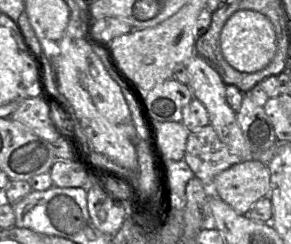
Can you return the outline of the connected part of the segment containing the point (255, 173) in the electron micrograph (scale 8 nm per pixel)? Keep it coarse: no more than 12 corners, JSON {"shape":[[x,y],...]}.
{"shape":[[241,161],[217,174],[209,196],[236,212],[270,193],[267,164]]}

